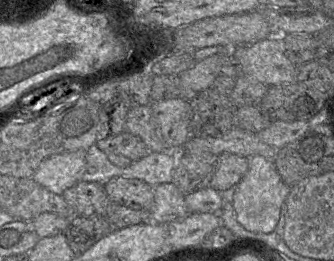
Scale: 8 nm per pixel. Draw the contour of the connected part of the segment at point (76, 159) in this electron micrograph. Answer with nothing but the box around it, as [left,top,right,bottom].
[32,150,86,193]

